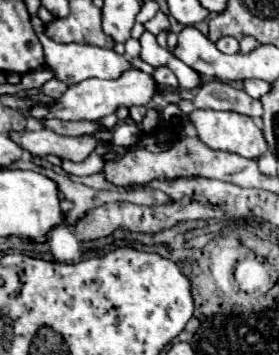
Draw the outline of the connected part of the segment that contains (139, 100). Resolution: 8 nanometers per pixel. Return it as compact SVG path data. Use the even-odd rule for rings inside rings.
M130 68L126 72L122 72L120 78L114 78L114 80L100 80L100 78L88 78L88 80L82 80L78 84L72 84L68 86L68 90L62 94L60 100L56 100L52 106L46 106L38 100L30 100L30 112L28 116L40 120L44 116L48 118L58 118L58 120L96 120L96 118L102 118L102 116L108 116L108 114L114 114L116 108L120 106L146 106L154 94L158 92L158 84L156 80L152 78L152 74L146 74L138 68Z

